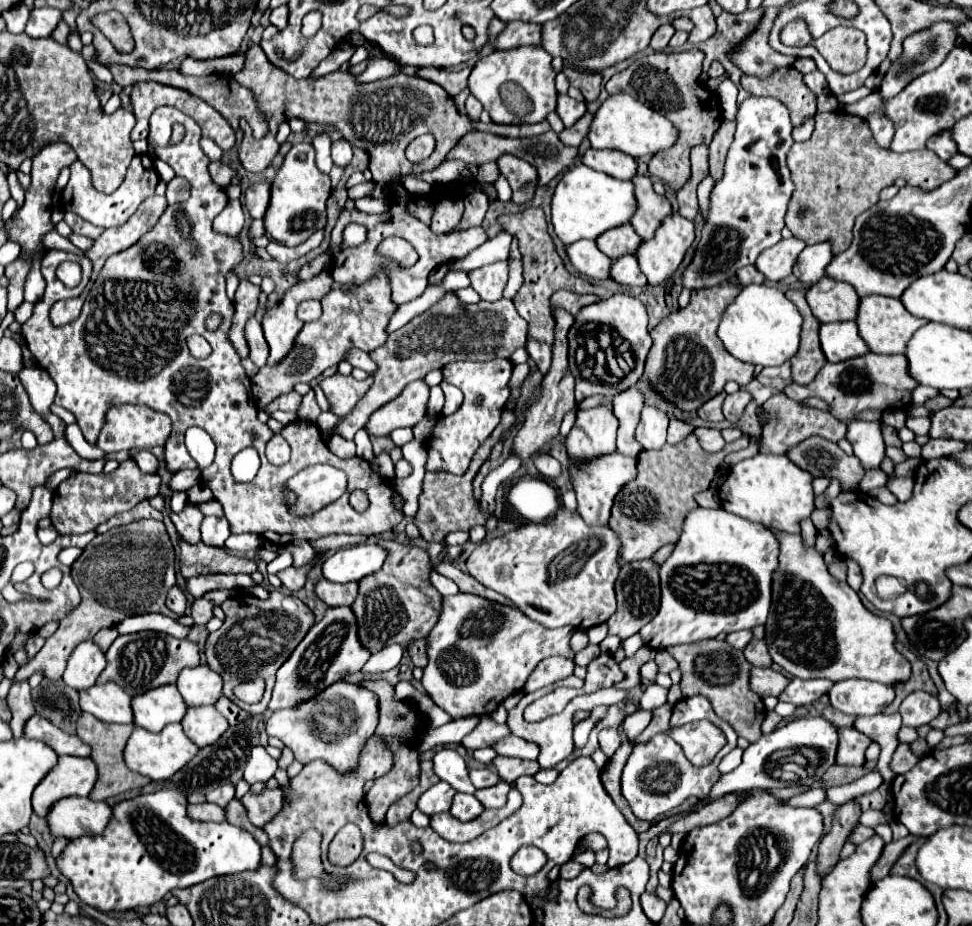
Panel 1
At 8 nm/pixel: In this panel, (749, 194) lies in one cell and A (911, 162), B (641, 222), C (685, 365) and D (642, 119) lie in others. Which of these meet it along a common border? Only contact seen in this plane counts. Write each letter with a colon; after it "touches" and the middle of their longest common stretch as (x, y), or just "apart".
A: touches (791, 180)
B: apart
C: touches (710, 287)
D: apart

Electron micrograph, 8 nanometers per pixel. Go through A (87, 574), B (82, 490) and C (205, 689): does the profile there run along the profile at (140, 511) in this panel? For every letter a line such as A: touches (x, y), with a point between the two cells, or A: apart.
A: touches (130, 522)
B: touches (121, 513)
C: apart

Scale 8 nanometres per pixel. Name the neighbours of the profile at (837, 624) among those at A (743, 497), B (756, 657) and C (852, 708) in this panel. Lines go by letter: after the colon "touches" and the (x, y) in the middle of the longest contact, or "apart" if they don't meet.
A: touches (787, 532)
B: touches (768, 651)
C: touches (865, 679)

